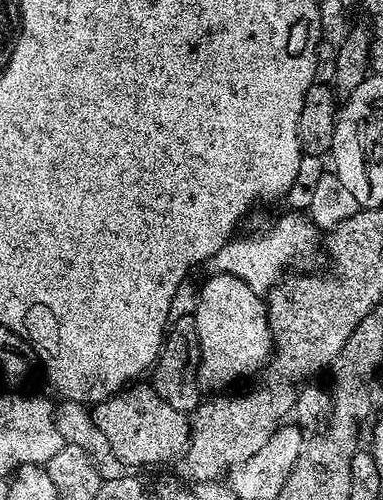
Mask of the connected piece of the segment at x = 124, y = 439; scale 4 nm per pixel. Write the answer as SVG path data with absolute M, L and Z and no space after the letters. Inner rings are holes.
M131 383L119 393L113 393L107 401L97 402L93 410L100 431L108 439L110 457L122 465L154 465L157 461L181 458L190 442L190 417L168 407L160 395L156 395L149 383Z

